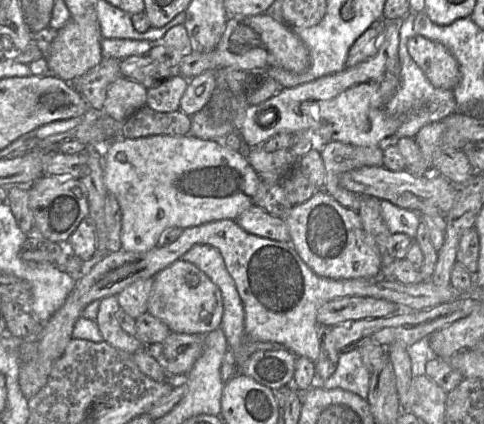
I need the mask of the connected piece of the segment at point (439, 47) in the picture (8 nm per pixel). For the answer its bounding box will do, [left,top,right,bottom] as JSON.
[407,35,460,90]

